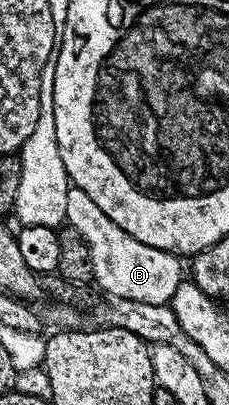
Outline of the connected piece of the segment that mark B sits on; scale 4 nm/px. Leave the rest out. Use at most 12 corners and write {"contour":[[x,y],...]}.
{"contour":[[84,190],[65,223],[88,242],[107,297],[169,304],[184,283],[175,253],[120,230]]}

